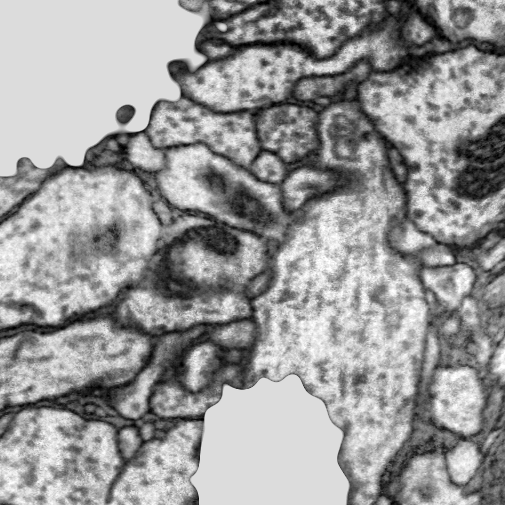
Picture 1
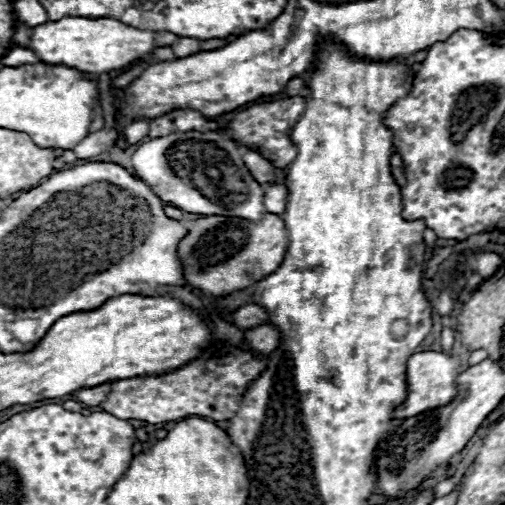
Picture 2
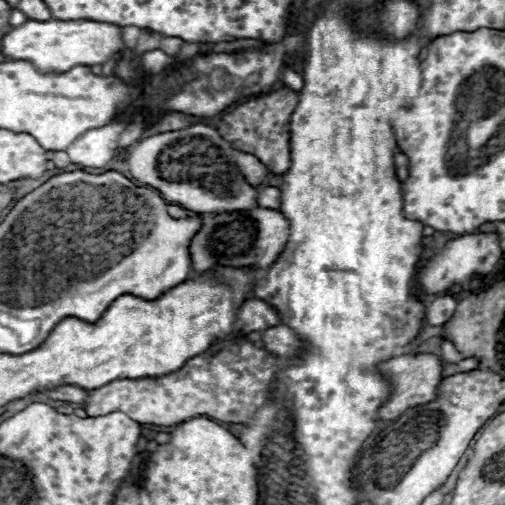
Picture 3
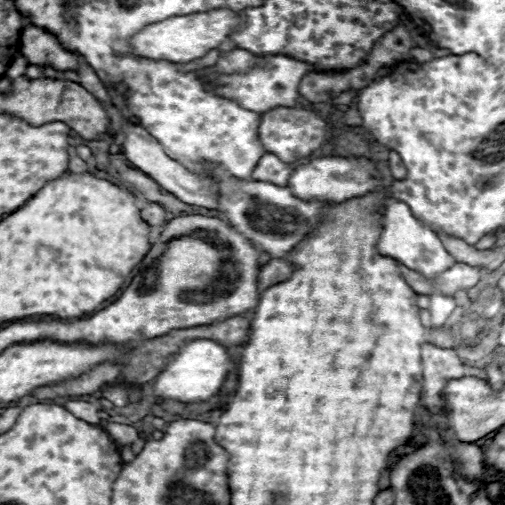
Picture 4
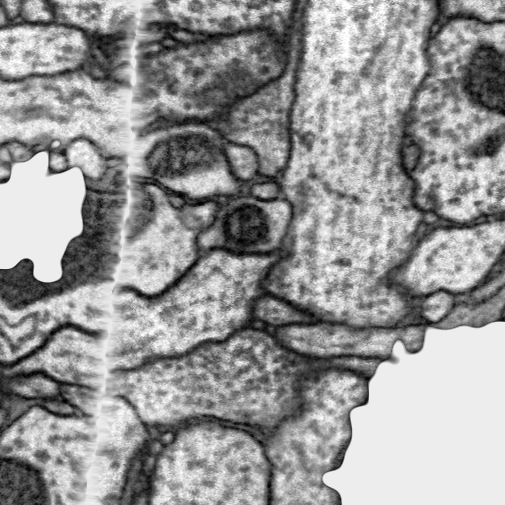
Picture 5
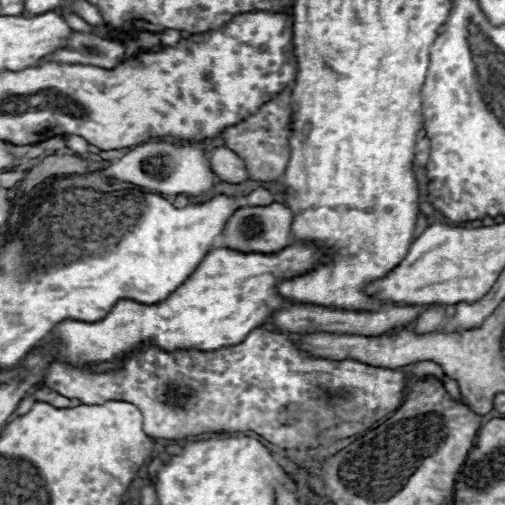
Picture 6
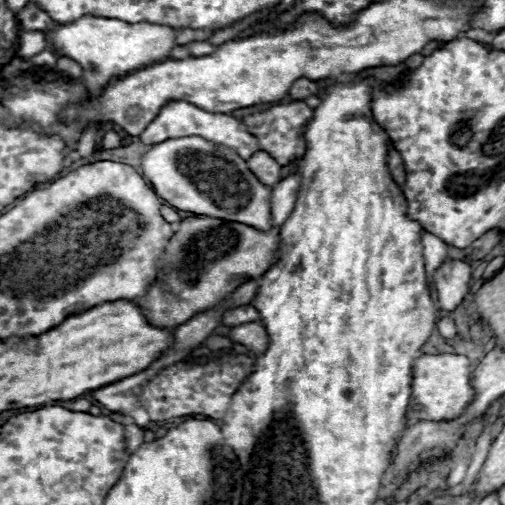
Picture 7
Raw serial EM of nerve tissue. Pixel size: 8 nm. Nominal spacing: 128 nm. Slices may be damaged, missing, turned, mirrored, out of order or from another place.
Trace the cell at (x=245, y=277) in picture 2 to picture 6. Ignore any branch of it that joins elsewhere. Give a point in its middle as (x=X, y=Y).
(x=266, y=230)

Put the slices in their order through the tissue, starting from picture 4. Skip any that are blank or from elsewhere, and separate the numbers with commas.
4, 1, 7, 2, 3, 5, 6

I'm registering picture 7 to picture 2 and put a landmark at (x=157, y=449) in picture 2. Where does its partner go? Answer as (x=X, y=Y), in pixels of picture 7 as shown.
(x=157, y=449)

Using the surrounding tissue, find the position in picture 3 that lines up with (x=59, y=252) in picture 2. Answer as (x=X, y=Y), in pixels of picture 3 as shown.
(x=59, y=252)

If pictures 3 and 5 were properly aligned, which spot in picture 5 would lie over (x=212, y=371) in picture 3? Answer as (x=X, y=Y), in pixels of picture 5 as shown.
(x=213, y=365)

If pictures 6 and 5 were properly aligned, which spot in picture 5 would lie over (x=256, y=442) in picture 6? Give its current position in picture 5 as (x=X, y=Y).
(x=257, y=436)

